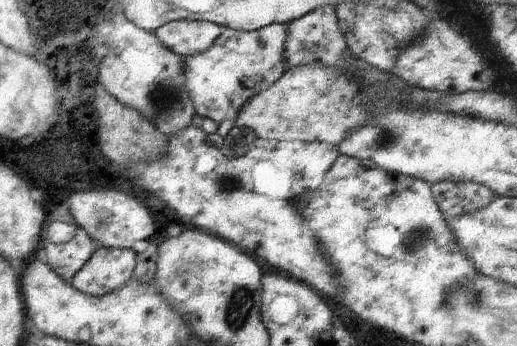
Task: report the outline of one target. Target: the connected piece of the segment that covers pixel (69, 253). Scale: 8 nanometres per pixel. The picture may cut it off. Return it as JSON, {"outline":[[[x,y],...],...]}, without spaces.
{"outline":[[[79,225],[76,236],[66,244],[51,244],[44,238],[39,243],[39,248],[47,250],[49,268],[66,283],[72,281],[99,246]]]}

